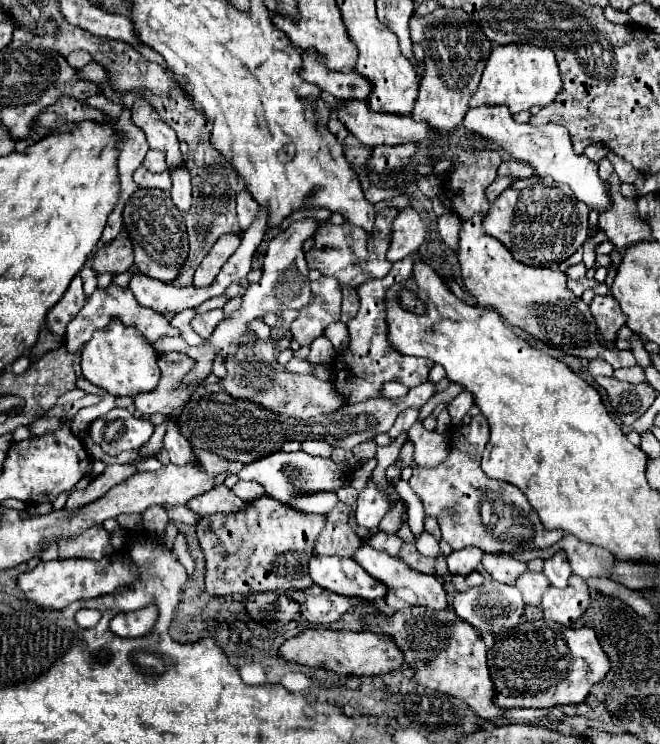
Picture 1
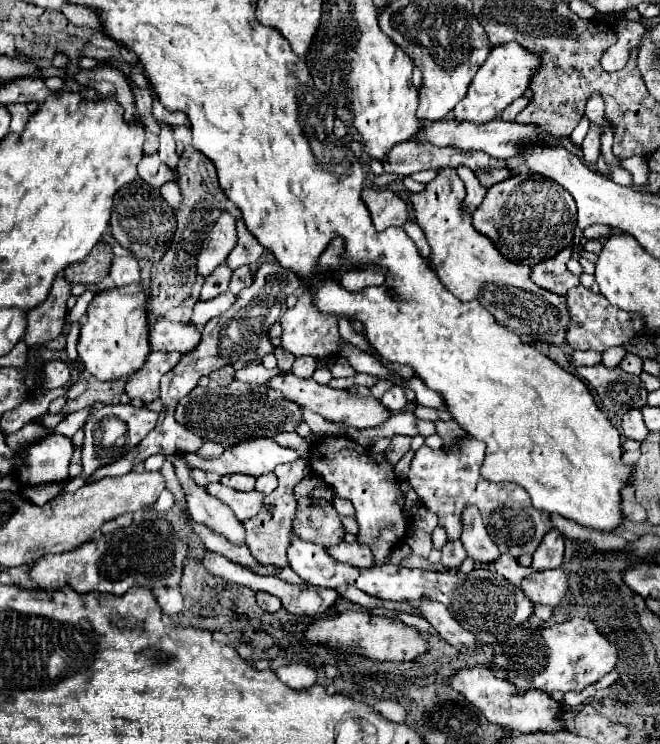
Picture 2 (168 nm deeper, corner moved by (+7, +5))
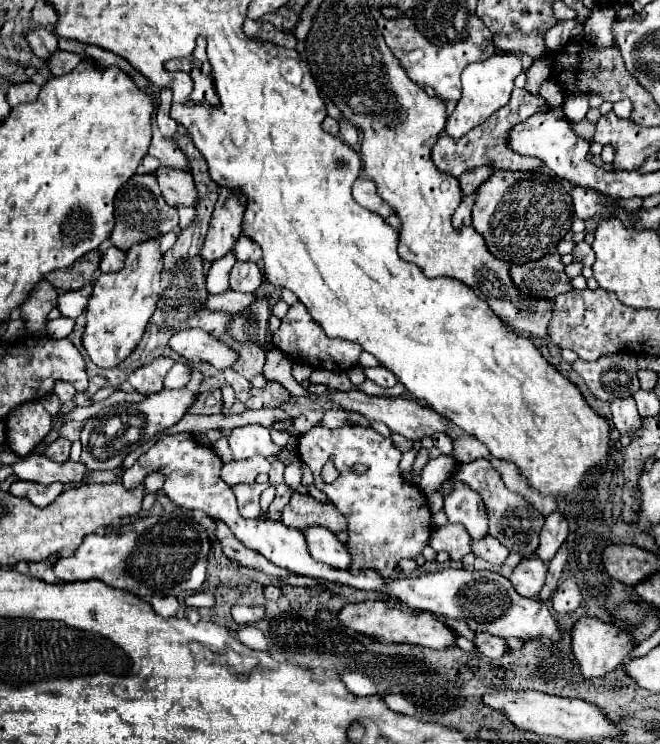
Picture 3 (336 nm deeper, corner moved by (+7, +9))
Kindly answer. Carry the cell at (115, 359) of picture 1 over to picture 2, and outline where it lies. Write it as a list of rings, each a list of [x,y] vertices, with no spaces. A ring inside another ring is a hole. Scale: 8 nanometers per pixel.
[[[141,282],[135,286],[105,288],[87,306],[87,318],[81,326],[77,352],[83,368],[99,380],[129,378],[143,368],[149,356],[149,330],[147,330],[147,294]]]

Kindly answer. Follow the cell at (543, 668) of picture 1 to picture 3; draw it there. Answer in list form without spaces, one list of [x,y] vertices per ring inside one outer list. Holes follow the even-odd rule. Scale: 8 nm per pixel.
[[[583,616],[573,624],[571,636],[573,636],[573,656],[575,656],[575,662],[579,664],[583,678],[599,678],[599,676],[605,676],[607,672],[615,670],[629,656],[631,648],[635,646],[623,626],[601,622],[597,618],[589,618],[589,616]]]

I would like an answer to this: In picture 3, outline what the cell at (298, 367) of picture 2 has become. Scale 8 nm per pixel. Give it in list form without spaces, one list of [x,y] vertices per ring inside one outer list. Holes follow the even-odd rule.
[[[293,362],[293,378],[297,382],[307,380],[311,376],[311,372],[313,372],[313,368],[309,364],[305,364],[305,362]]]

